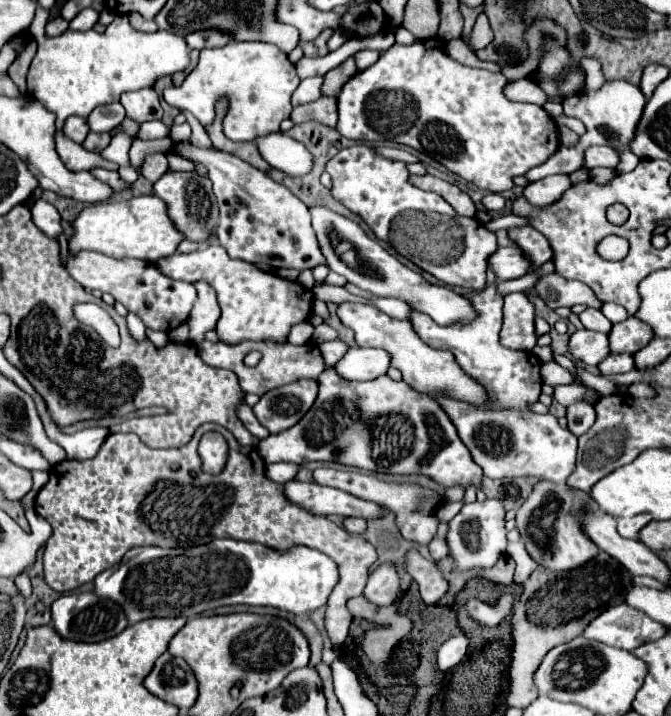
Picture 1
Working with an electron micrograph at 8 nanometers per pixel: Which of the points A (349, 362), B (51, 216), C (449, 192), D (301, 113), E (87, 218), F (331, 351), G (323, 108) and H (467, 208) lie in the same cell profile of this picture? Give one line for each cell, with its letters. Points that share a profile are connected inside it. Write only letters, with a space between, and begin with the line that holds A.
A
B
C H
D G
E
F

